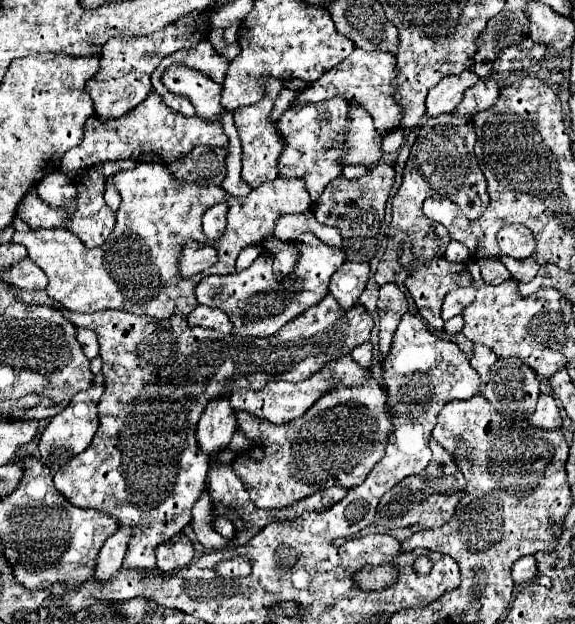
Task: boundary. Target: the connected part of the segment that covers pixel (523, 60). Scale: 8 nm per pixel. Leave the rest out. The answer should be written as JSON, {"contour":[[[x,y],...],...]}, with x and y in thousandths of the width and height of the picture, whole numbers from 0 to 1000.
{"contour":[[[917,59],[906,69],[896,69],[896,72],[875,79],[868,95],[857,101],[857,114],[871,117],[871,114],[917,111],[920,104],[930,104],[948,88],[948,82],[951,82],[948,72],[934,72],[923,59]]]}

